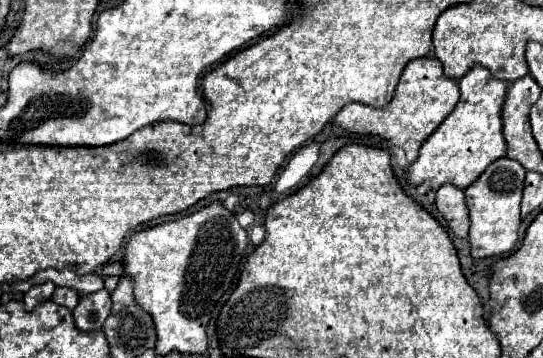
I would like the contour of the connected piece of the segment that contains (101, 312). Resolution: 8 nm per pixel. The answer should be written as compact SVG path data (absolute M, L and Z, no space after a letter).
M106 288L94 292L94 294L88 294L88 296L82 296L78 306L72 310L74 314L74 322L76 322L76 328L82 330L82 332L92 332L92 330L100 330L104 320L108 318L110 314L110 292Z

